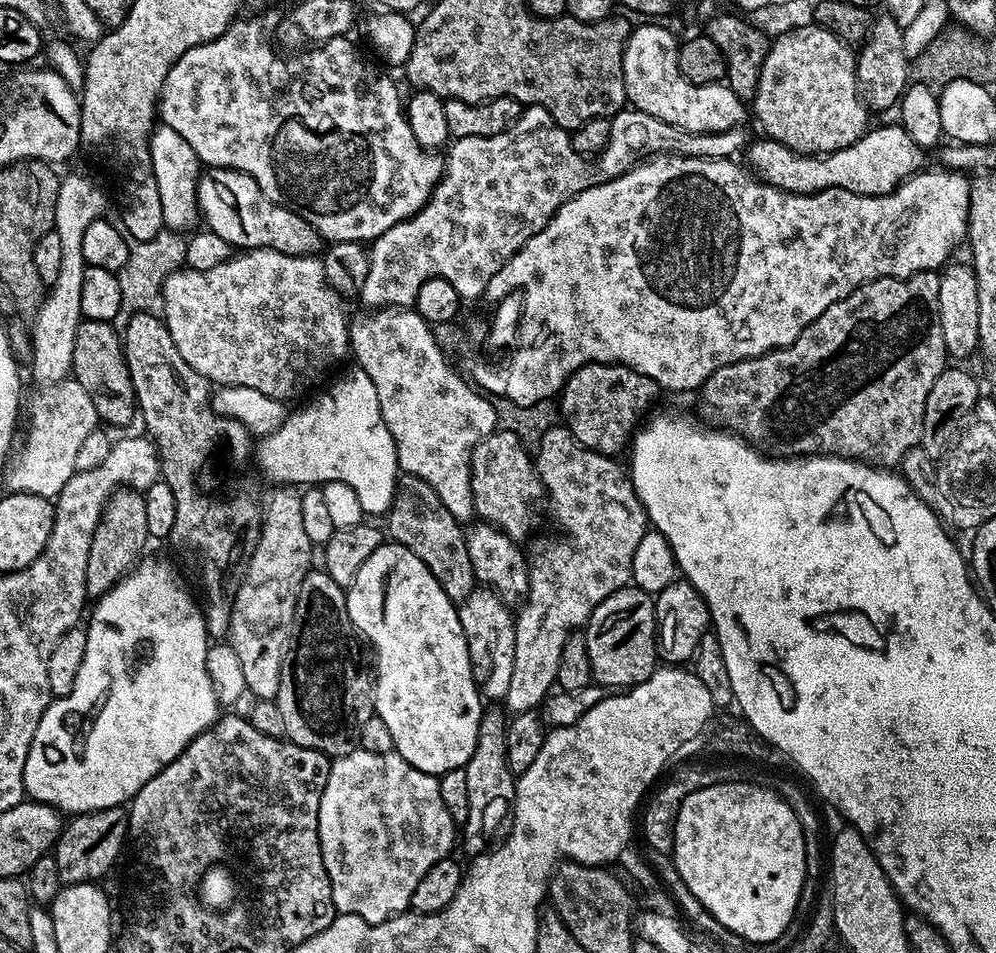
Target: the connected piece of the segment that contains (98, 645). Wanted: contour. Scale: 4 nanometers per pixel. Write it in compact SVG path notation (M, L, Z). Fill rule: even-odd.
M141 559L140 563L128 575L119 580L106 595L95 601L96 609L86 620L86 658L82 658L82 666L78 669L78 678L74 678L74 690L65 696L57 696L49 703L38 722L38 730L34 730L34 738L30 742L30 754L24 767L24 791L37 804L49 804L51 808L64 814L79 814L81 812L97 812L103 808L118 808L127 805L154 774L158 774L198 734L202 734L218 719L216 712L216 688L212 685L212 676L208 673L208 644L210 637L204 621L204 609L192 597L192 592L184 588L184 580L180 572L172 564L164 560Z

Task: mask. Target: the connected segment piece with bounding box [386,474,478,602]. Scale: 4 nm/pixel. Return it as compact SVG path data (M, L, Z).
M401 475L386 519L387 535L395 543L406 546L406 550L414 550L414 554L418 554L418 558L426 562L430 574L438 578L438 586L446 590L453 602L465 600L473 588L477 587L474 566L470 566L470 554L464 541L465 529L461 521L456 520L454 514L446 510L446 506L442 506L442 498L434 493L429 483L423 482L417 476Z

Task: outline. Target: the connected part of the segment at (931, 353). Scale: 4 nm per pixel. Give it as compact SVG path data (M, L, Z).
M915 272L913 276L884 276L881 280L871 280L861 288L855 288L849 296L834 302L821 314L793 344L785 348L775 348L772 352L763 352L761 356L752 356L748 360L739 360L730 366L722 366L703 384L704 404L721 420L719 423L725 429L731 430L744 437L754 448L761 452L783 458L785 456L806 456L813 454L831 454L847 456L853 460L863 460L865 464L875 464L891 469L900 461L911 448L919 445L922 438L922 422L926 410L926 394L930 394L930 386L934 386L934 378L942 374L950 357L946 350L946 342L942 342L942 322L938 314L938 286L940 272Z

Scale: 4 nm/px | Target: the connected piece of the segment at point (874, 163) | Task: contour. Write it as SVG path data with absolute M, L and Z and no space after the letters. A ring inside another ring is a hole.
M896 122L884 124L881 128L869 127L868 131L858 137L850 146L846 146L842 150L822 152L814 156L790 150L790 146L782 146L782 142L777 140L759 139L753 139L746 149L749 164L747 167L750 169L751 175L755 176L761 184L769 184L790 194L814 194L827 188L841 188L863 196L881 196L882 194L890 194L903 180L909 180L911 176L916 175L925 167L925 149L919 148L914 142L914 138L910 138L910 134L906 134L906 130Z

